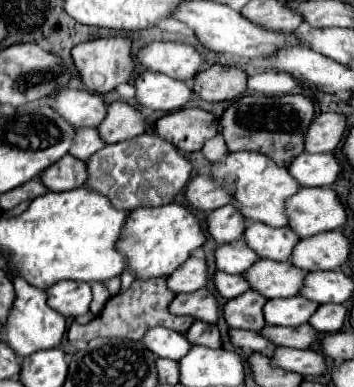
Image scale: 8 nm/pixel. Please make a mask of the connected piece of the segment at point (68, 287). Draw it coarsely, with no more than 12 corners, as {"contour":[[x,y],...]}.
{"contour":[[65,280],[49,290],[49,306],[63,316],[89,312],[91,286]]}

